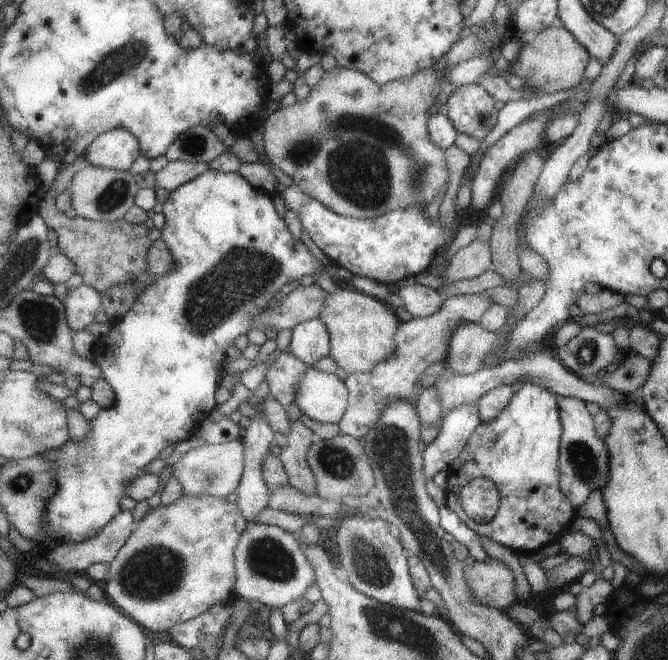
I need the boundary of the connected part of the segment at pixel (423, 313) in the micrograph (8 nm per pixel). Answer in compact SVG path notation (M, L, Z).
M415 283L402 287L398 293L404 302L403 313L407 317L429 317L437 313L445 298L436 290Z

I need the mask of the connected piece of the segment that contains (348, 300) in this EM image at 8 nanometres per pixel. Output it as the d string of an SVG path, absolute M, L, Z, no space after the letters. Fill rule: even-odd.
M342 283L341 289L328 293L320 318L326 321L332 335L331 356L349 375L370 372L395 351L398 320L375 296L350 290Z

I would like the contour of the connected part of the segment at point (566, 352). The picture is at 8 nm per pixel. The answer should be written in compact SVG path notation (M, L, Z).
M583 327L564 346L558 348L558 358L574 374L586 379L588 376L602 375L614 360L621 361L629 351L616 345L612 335L602 334L594 327Z

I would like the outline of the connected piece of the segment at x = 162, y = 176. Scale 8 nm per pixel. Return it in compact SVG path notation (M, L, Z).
M170 161L155 176L156 188L165 188L168 192L175 191L187 182L198 178L210 170L208 163L193 163L190 161Z

